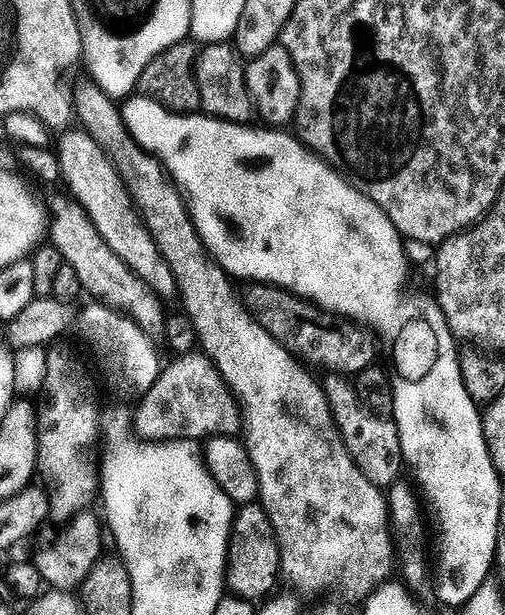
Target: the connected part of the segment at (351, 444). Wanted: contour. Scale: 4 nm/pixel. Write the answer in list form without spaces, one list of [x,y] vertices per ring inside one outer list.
[[[330,376],[324,382],[326,401],[330,404],[330,413],[334,415],[334,424],[342,435],[342,443],[352,456],[356,468],[368,476],[368,480],[379,488],[389,488],[403,477],[404,459],[398,426],[389,417],[377,414],[363,403],[358,387],[349,377]]]

